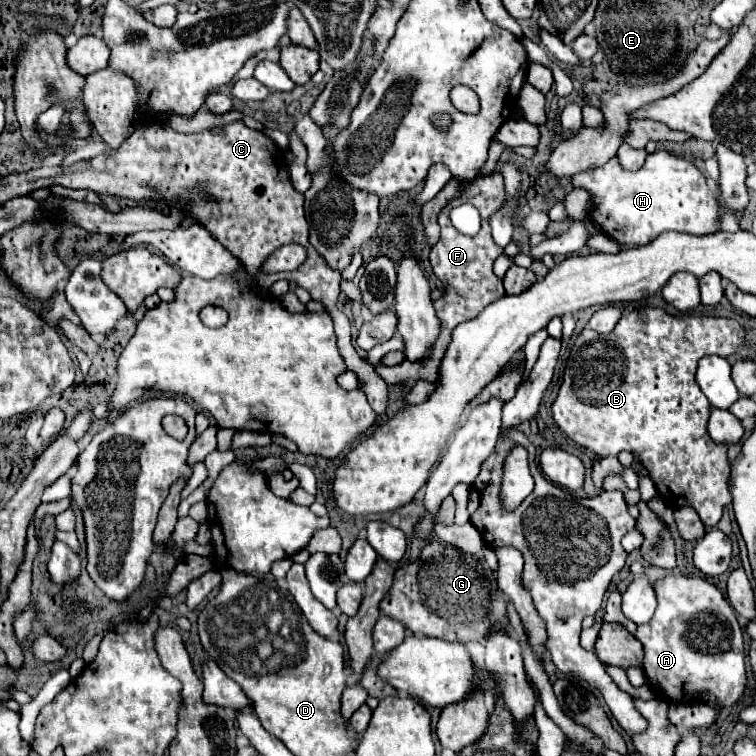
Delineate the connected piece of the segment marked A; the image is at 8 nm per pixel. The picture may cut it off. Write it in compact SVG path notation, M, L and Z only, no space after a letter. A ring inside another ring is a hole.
M666 575L654 583L658 607L654 617L638 625L634 637L644 647L642 671L658 699L668 703L734 705L746 685L744 641L734 609L706 579Z

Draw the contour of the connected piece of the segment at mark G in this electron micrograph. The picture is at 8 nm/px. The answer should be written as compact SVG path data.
M430 541L422 549L416 575L414 569L414 563L396 569L392 587L380 605L384 615L402 621L414 635L468 643L480 641L492 625L508 625L506 597L484 563L456 551L452 545Z

